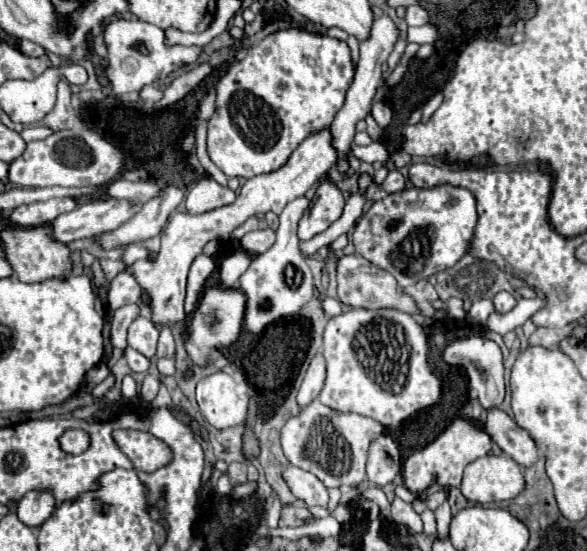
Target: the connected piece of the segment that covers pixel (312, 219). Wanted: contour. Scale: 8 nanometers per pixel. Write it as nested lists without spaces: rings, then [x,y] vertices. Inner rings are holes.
[[[322,182],[314,200],[312,208],[304,212],[300,224],[298,224],[298,238],[310,240],[312,236],[324,232],[332,222],[336,222],[342,216],[344,210],[344,196],[332,182]]]

